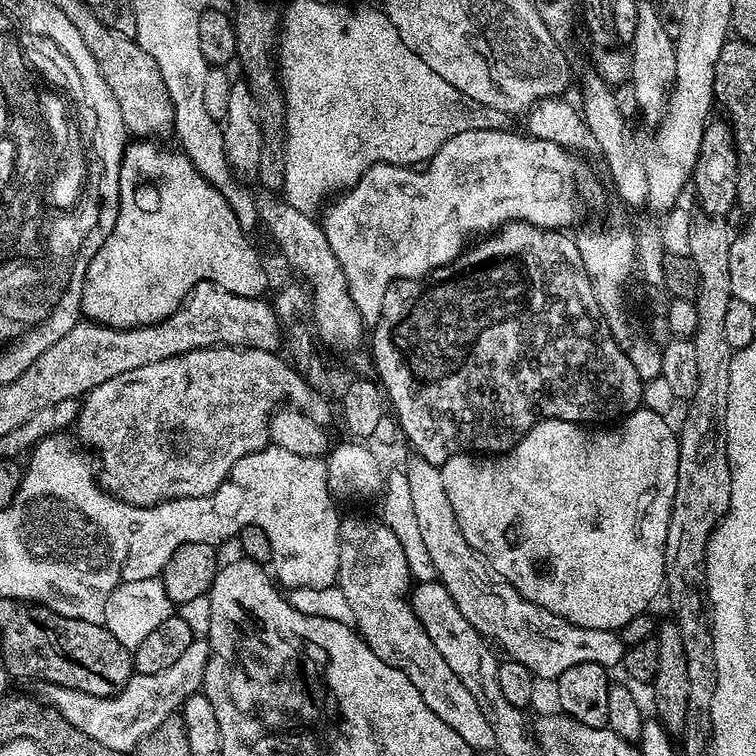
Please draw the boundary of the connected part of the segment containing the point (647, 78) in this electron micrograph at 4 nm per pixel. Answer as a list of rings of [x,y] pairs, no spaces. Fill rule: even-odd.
[[[647,2],[641,3],[638,10],[638,26],[634,29],[634,38],[630,45],[630,82],[634,86],[634,98],[639,115],[652,122],[659,121],[666,111],[666,97],[673,87],[676,78],[676,46],[669,29],[660,20],[660,13]]]

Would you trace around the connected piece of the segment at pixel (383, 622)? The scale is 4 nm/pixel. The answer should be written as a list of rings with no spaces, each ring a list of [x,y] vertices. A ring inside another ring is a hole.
[[[347,516],[340,522],[340,549],[338,550],[338,586],[342,594],[346,594],[346,602],[350,602],[350,610],[354,610],[355,629],[374,650],[386,666],[394,666],[394,670],[402,670],[418,694],[426,701],[426,706],[456,731],[462,742],[466,742],[477,753],[484,754],[487,748],[496,748],[494,730],[490,730],[490,722],[486,722],[486,714],[482,714],[482,706],[474,702],[474,694],[458,682],[458,674],[446,666],[446,658],[438,654],[434,642],[430,642],[430,634],[422,626],[422,622],[414,614],[409,592],[414,579],[402,544],[394,532],[380,518],[371,520],[368,516]]]

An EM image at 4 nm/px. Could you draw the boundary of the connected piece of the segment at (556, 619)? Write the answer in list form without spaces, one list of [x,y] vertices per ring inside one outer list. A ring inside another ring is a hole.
[[[415,454],[409,455],[409,457],[408,465],[403,465],[402,471],[406,476],[407,485],[410,486],[411,503],[419,525],[419,533],[422,534],[427,553],[434,562],[434,570],[439,583],[444,584],[446,590],[450,590],[450,598],[454,598],[454,606],[458,606],[458,610],[462,610],[462,618],[466,618],[466,622],[470,622],[470,626],[474,626],[474,630],[478,630],[481,636],[495,645],[501,653],[504,651],[503,655],[507,659],[522,662],[522,666],[526,666],[526,670],[530,670],[532,675],[541,681],[555,681],[557,676],[570,670],[570,666],[582,666],[582,662],[594,662],[609,670],[619,669],[623,665],[626,646],[622,642],[619,631],[594,630],[571,624],[561,616],[529,600],[524,600],[514,586],[507,584],[489,566],[488,561],[470,546],[470,542],[466,542],[462,530],[454,518],[454,506],[450,506],[450,498],[446,495],[446,486],[442,483],[439,467],[426,462]]]

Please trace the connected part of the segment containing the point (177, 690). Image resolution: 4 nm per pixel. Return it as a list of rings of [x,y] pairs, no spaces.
[[[194,638],[179,656],[178,662],[170,666],[170,670],[158,670],[158,674],[136,672],[117,696],[82,694],[80,690],[46,683],[39,685],[38,696],[43,703],[56,708],[58,714],[62,714],[62,718],[74,726],[74,730],[90,734],[94,742],[102,742],[102,746],[110,746],[110,750],[128,754],[146,737],[154,734],[154,730],[158,730],[166,718],[177,715],[186,698],[197,695],[203,689],[207,661],[207,639]]]

